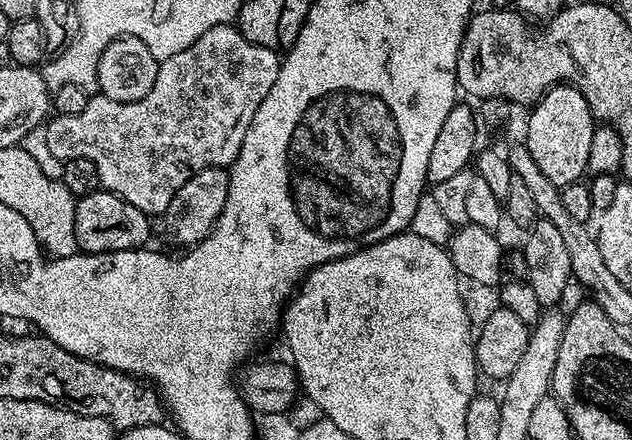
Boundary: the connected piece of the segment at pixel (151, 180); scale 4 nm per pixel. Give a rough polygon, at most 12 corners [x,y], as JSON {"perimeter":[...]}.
{"perimeter":[[213,26],[145,98],[52,115],[49,151],[162,217],[227,168],[280,53]]}

